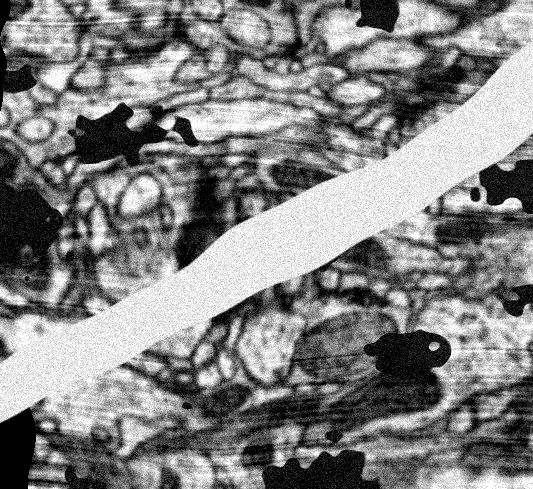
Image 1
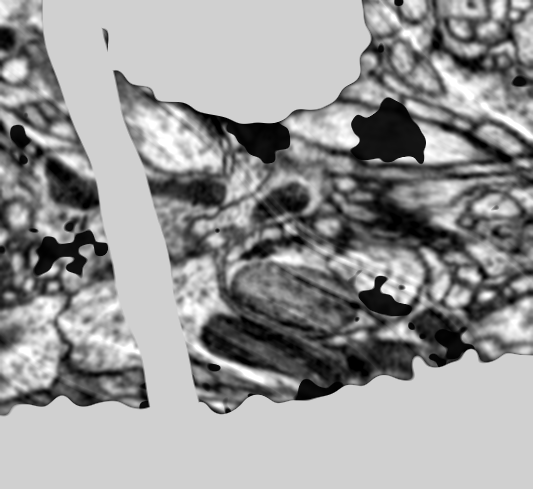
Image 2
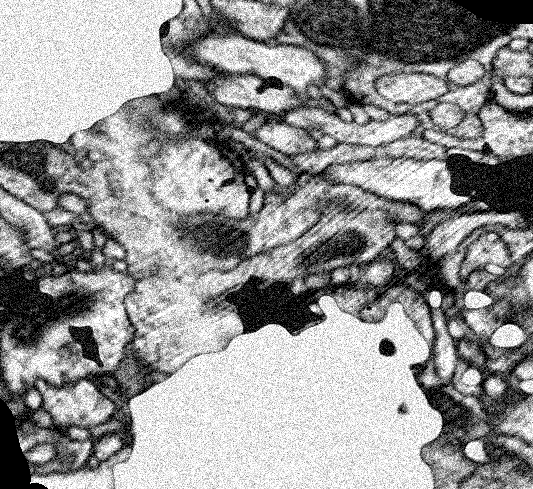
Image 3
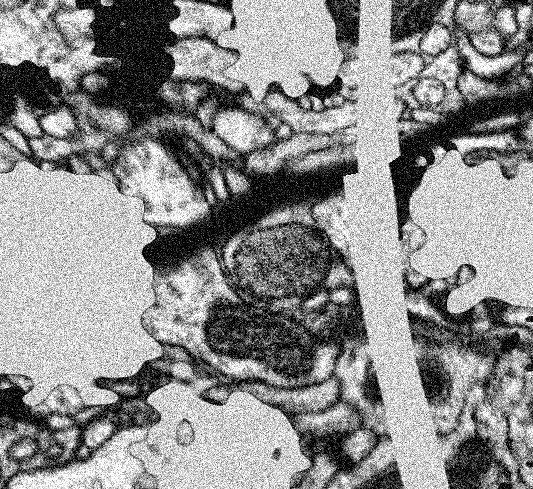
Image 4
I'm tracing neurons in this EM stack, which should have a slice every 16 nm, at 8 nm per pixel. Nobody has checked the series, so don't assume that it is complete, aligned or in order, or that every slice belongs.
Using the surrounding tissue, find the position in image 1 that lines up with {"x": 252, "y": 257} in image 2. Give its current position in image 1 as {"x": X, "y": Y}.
{"x": 375, "y": 305}

